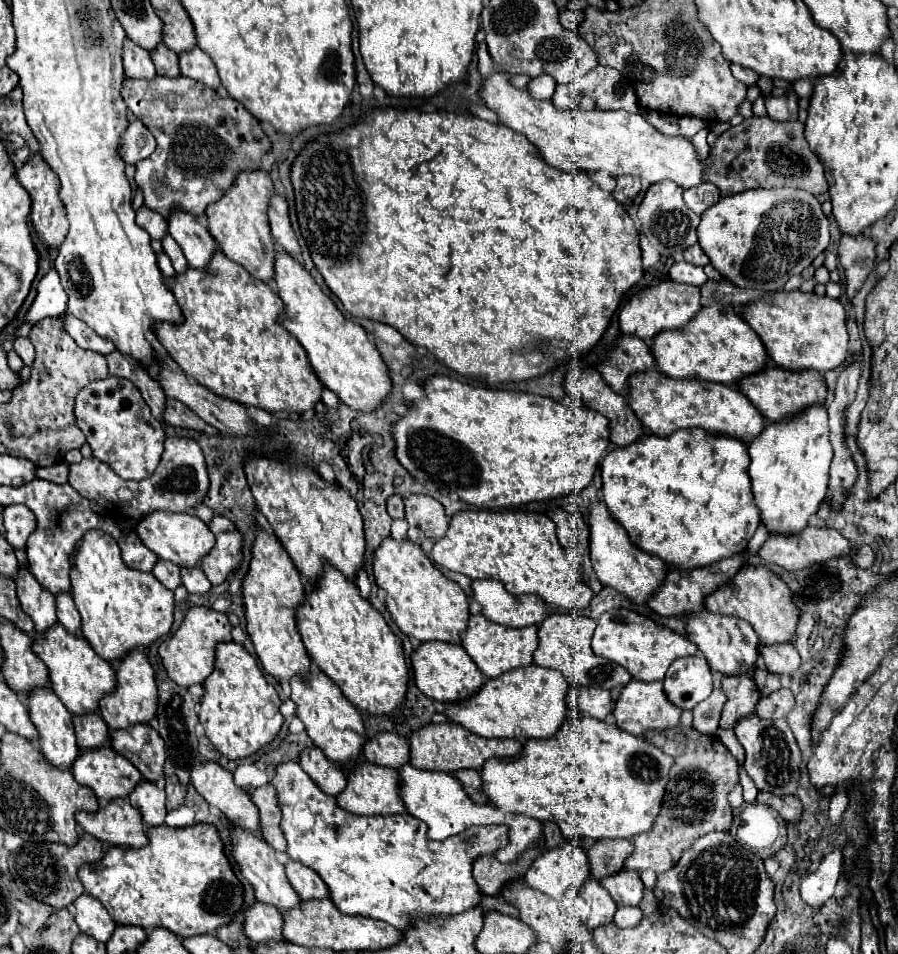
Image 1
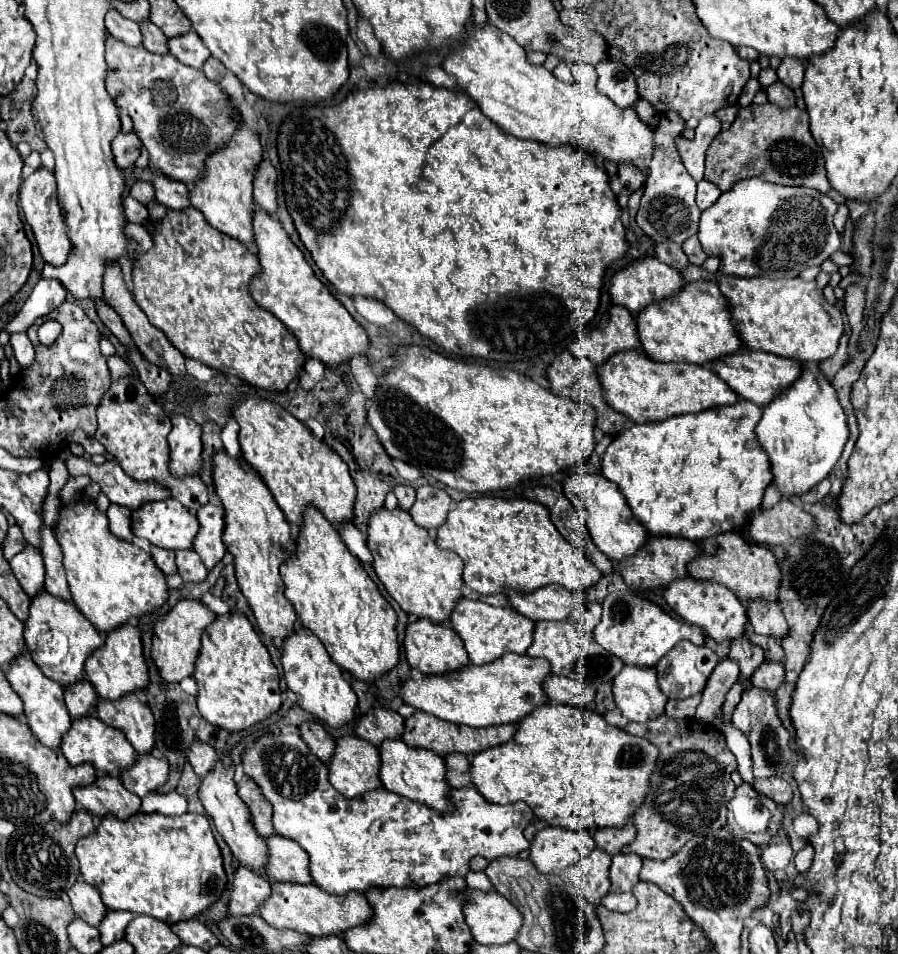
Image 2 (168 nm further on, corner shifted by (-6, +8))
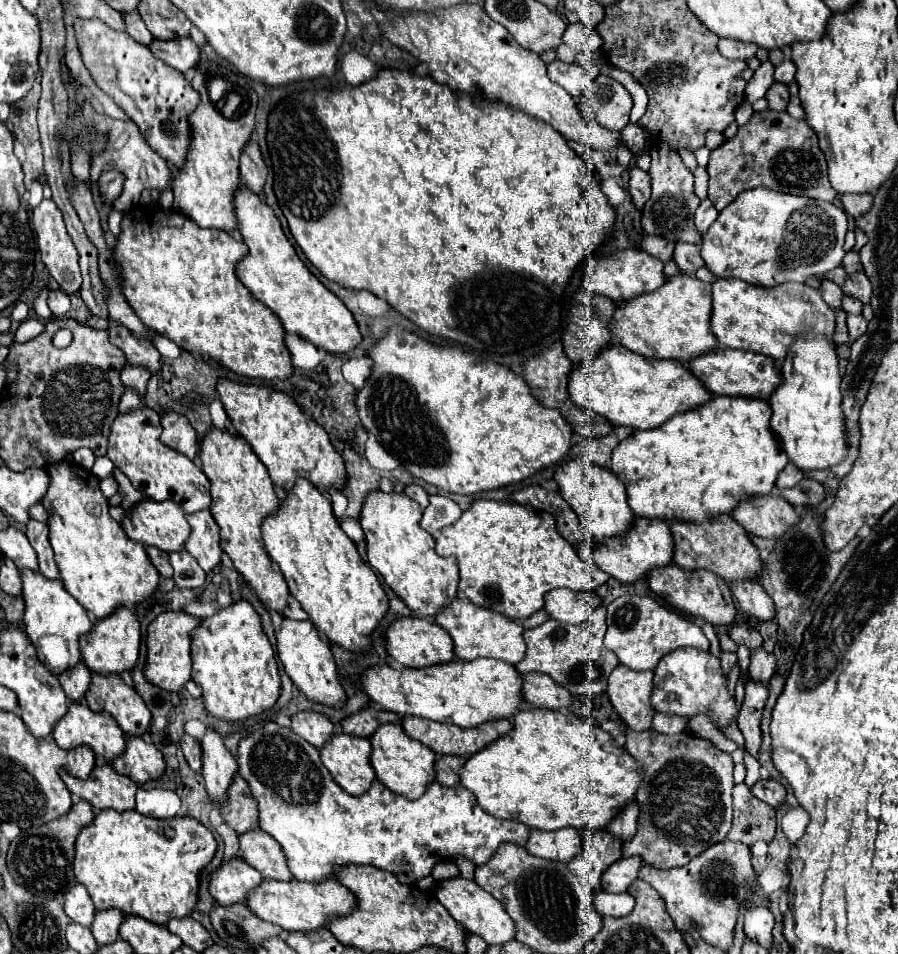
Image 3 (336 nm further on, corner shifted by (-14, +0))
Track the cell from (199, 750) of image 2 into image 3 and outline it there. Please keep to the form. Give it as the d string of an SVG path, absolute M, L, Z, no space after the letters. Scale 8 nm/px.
M184 734L182 740L180 740L180 748L184 752L184 758L188 762L188 766L194 770L194 772L200 772L202 770L202 750L200 750L200 744L196 738Z

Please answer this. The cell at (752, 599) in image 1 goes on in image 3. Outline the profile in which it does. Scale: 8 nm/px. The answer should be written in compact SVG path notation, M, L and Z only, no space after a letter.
M714 516L712 520L704 520L700 524L670 520L668 526L674 536L672 562L680 568L706 568L726 580L752 580L762 570L762 560L756 546L750 542L746 530L730 516Z

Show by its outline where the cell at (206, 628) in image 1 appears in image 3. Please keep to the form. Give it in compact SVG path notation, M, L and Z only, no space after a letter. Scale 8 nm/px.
M162 612L156 616L148 626L146 636L146 666L144 666L144 678L164 690L178 692L188 680L192 672L192 660L190 660L190 632L200 624L198 618L186 614L186 612Z

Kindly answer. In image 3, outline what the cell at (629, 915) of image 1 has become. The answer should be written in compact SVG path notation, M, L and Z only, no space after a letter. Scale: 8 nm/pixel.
M598 892L592 900L596 912L600 916L626 916L634 908L634 898L628 892L622 892L620 896L612 896L608 892Z

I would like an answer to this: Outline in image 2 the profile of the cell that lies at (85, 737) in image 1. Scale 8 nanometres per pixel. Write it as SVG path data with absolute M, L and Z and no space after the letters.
M82 682L82 684L76 684L72 688L66 688L64 690L64 696L66 696L66 706L68 706L68 712L74 720L80 720L84 716L92 716L94 710L96 710L96 702L98 702L98 696L92 688L90 682Z

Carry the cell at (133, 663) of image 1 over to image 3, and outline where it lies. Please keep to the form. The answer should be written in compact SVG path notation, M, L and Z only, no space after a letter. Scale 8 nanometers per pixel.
M118 608L108 616L108 620L96 620L92 626L92 632L88 636L80 638L80 654L84 664L102 674L120 674L134 668L138 660L138 648L140 648L140 624L136 614L130 608Z

